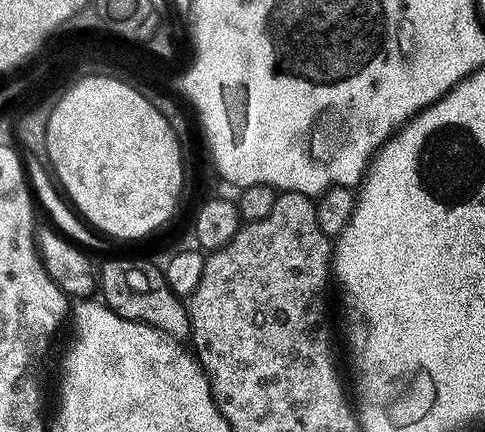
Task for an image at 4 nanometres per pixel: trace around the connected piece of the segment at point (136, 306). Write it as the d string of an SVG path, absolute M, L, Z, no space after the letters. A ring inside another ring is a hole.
M108 260L98 268L98 292L99 290L103 303L122 318L152 324L173 338L187 337L192 331L192 323L188 320L188 304L176 296L174 290L170 290L159 267L155 268L152 264L131 264L128 260Z

